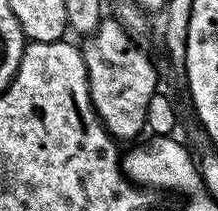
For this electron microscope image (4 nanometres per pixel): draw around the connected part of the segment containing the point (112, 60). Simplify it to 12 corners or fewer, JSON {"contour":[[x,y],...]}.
{"contour":[[114,16],[80,49],[116,140],[146,130],[153,60]]}

